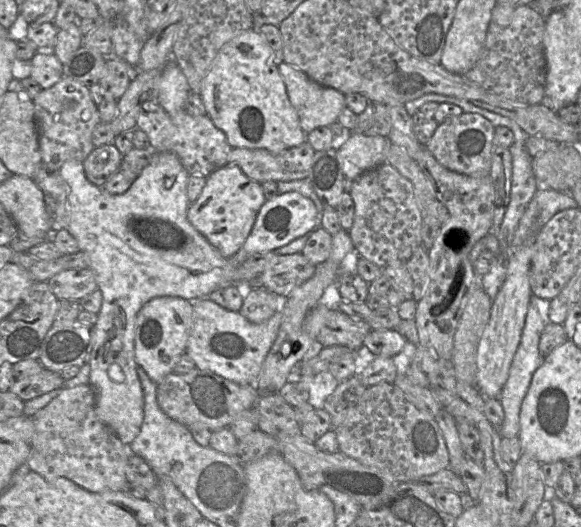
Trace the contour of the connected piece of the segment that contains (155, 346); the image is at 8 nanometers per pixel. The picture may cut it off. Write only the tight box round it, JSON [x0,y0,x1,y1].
[134,297,192,385]

